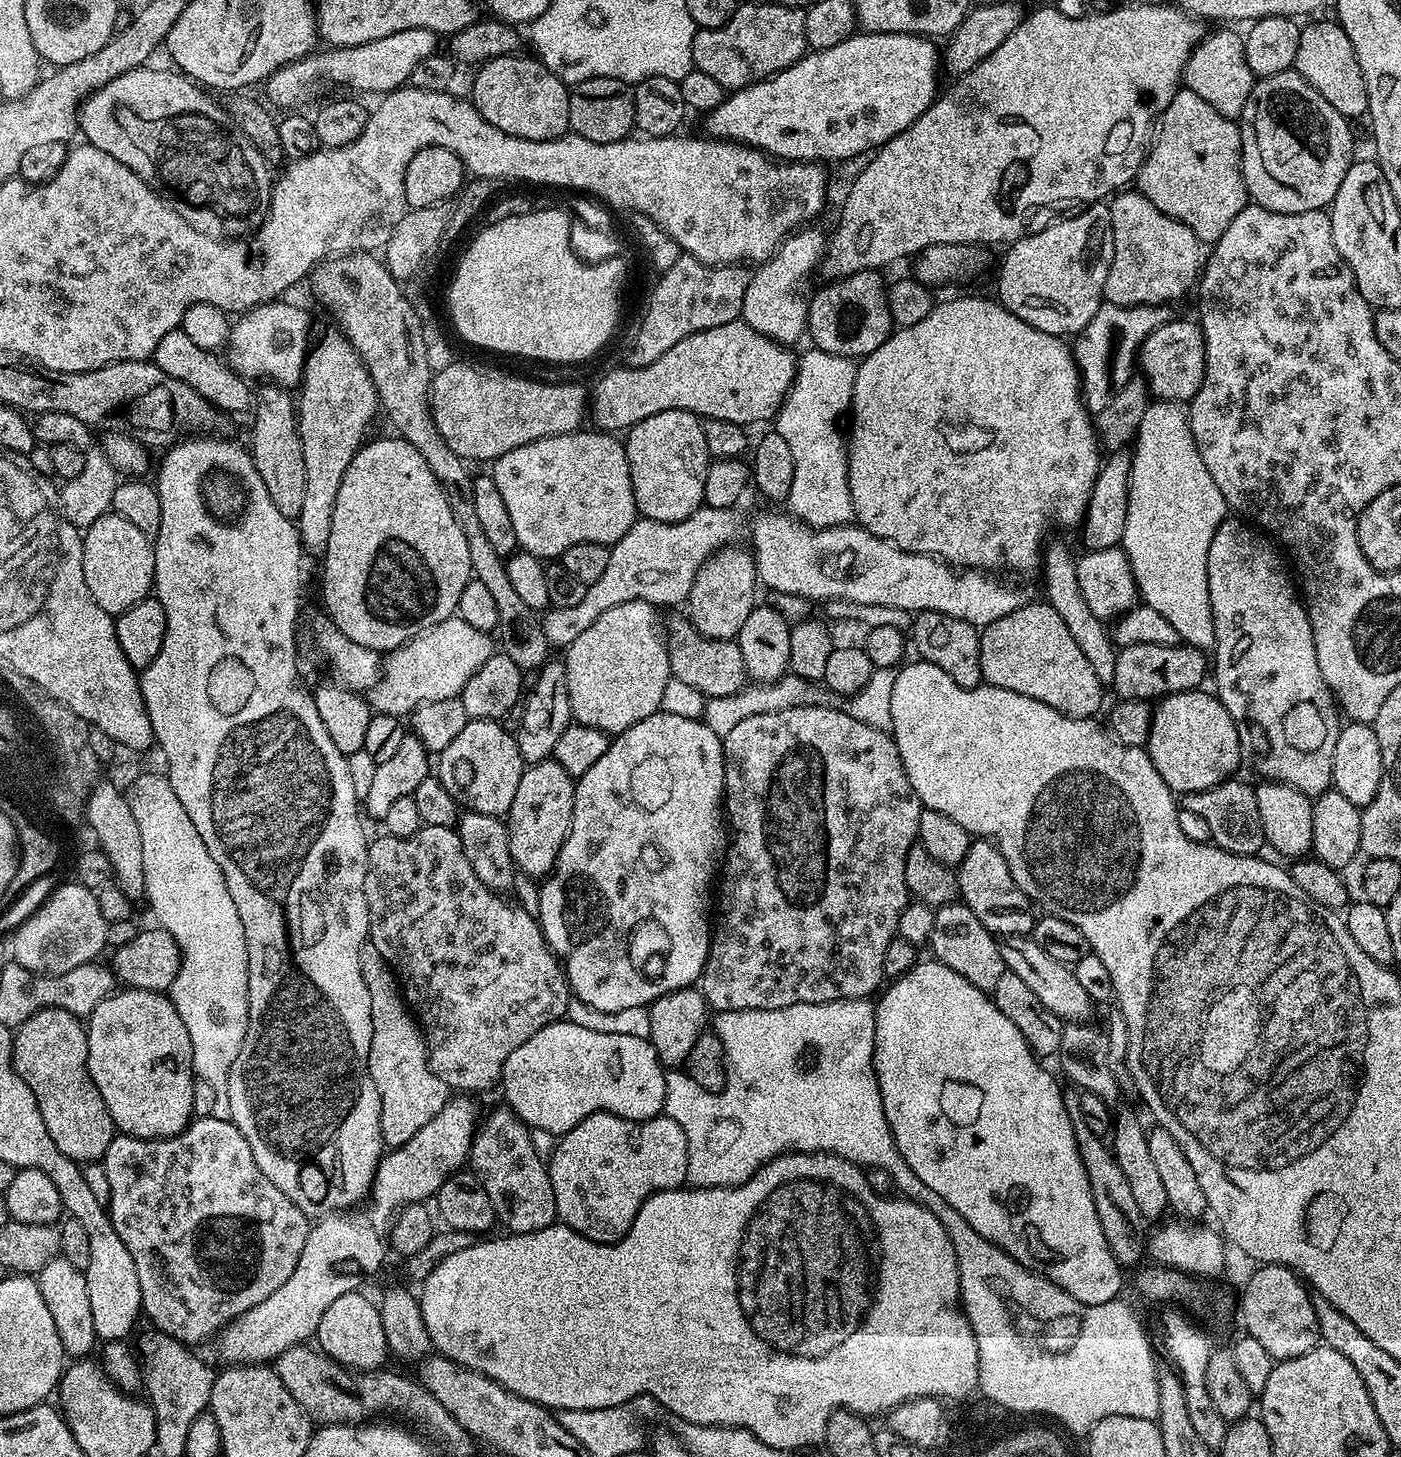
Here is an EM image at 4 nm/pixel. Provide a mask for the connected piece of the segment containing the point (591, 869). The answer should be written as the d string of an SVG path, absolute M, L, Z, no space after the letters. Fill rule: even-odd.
M655 712L650 718L646 718L642 722L638 722L634 726L630 726L624 732L619 733L609 743L606 754L602 754L602 758L598 758L598 762L594 762L594 766L590 766L590 770L586 770L586 774L582 774L576 780L576 797L574 798L574 810L572 811L572 825L568 831L568 837L564 839L556 864L552 867L552 871L543 877L542 883L539 885L541 908L538 921L540 928L544 931L544 937L549 948L556 953L557 957L562 958L562 967L564 975L568 982L571 995L580 999L584 1003L588 1003L595 1010L602 1011L618 1011L631 1007L642 1007L653 1004L658 998L662 998L666 994L670 994L679 988L691 988L704 975L704 967L708 961L708 945L712 943L712 932L710 931L710 916L708 920L708 899L714 896L714 881L718 876L718 869L722 864L722 857L726 852L726 824L720 821L720 812L722 816L722 801L724 798L724 745L721 737L714 734L704 723L703 719L691 720L690 718L678 718L678 714L666 714L665 712Z

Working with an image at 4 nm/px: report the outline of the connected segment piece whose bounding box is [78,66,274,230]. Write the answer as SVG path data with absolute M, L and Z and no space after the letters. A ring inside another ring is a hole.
M141 66L106 82L106 86L81 103L78 128L82 136L84 132L83 139L98 150L106 150L110 158L118 158L122 166L134 170L134 174L138 174L138 178L145 180L154 191L167 194L173 201L213 208L216 212L228 212L236 204L240 211L236 216L237 226L249 230L259 228L272 200L274 183L273 177L268 177L270 165L263 153L196 81L176 70L167 72L164 68L152 67Z

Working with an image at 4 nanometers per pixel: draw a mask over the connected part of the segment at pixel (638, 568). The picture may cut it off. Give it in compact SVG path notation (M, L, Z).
M702 506L690 518L677 524L667 524L657 520L638 518L622 534L617 544L609 547L610 562L598 582L588 585L586 594L582 594L582 602L573 608L552 608L542 616L542 627L549 645L553 649L567 649L574 638L578 638L610 606L618 606L622 602L644 600L647 604L683 605L690 594L692 579L698 570L711 557L712 553L731 545L736 536L736 515L731 508L710 508Z

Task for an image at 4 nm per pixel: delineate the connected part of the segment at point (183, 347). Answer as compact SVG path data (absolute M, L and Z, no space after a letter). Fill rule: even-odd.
M180 327L165 334L150 359L158 366L158 370L170 374L170 378L178 378L178 382L186 382L186 386L206 398L206 402L221 413L244 412L253 407L254 392L248 389L249 381L239 376L223 355L202 350L202 346L193 342Z

